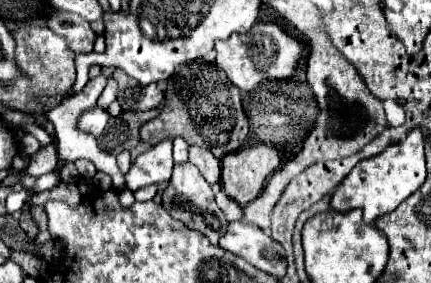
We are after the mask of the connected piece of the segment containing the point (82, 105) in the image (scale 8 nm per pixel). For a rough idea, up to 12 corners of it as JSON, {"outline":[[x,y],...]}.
{"outline":[[102,74],[48,112],[62,162],[92,160],[124,190],[116,158],[78,130],[82,112],[96,106],[106,86]]}

